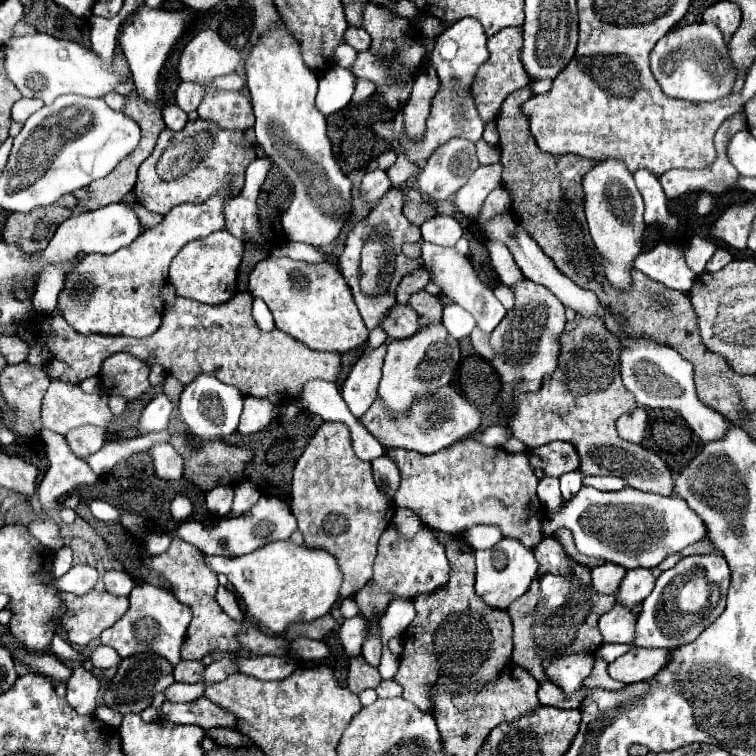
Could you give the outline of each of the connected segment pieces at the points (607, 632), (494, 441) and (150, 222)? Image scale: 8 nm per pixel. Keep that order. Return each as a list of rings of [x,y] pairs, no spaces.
[[[616,605],[604,617],[600,617],[600,633],[604,643],[632,643],[634,637],[634,621],[636,613],[632,609],[624,609],[624,605]]]
[[[492,425],[486,431],[482,431],[482,435],[480,435],[480,443],[486,447],[504,447],[506,441],[508,441],[506,429],[500,425]]]
[[[130,193],[128,197],[124,197],[122,201],[128,201],[128,205],[132,205],[132,207],[136,209],[136,213],[138,213],[140,221],[144,221],[144,227],[146,227],[146,229],[148,229],[148,227],[154,227],[154,225],[158,225],[158,223],[162,221],[162,217],[160,217],[158,213],[152,213],[152,211],[148,211],[148,209],[144,209],[144,207],[136,201],[134,193]]]

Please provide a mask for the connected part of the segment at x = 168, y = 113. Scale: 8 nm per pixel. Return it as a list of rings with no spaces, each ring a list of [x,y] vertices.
[[[166,105],[164,107],[164,121],[168,129],[172,131],[182,131],[182,127],[188,123],[188,115],[178,107],[178,105]]]

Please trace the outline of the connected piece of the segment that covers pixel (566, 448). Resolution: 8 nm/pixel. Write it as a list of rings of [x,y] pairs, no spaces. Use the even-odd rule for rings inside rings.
[[[554,441],[544,447],[528,451],[536,477],[560,477],[570,471],[578,471],[580,455],[568,441]]]

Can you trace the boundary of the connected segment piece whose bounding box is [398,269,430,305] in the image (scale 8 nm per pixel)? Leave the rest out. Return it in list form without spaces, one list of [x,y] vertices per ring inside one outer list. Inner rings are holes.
[[[418,269],[416,273],[408,275],[408,277],[400,283],[398,303],[400,303],[400,305],[406,305],[408,295],[412,295],[412,293],[418,291],[418,289],[424,289],[428,283],[430,283],[430,271],[428,271],[428,269]]]

